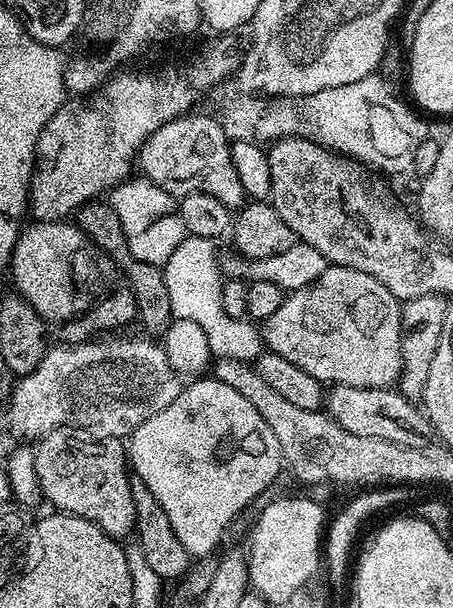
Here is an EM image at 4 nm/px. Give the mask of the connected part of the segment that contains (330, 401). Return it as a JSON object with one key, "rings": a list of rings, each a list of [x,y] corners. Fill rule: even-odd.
{"rings":[[[337,384],[329,388],[324,399],[324,407],[341,427],[348,429],[348,433],[356,433],[359,437],[388,439],[397,436],[399,427],[402,431],[411,431],[414,434],[411,439],[408,439],[409,446],[423,446],[424,439],[421,439],[418,434],[421,433],[422,426],[424,428],[427,426],[428,420],[425,414],[402,394],[401,390],[384,387],[364,389],[363,387]]]}

